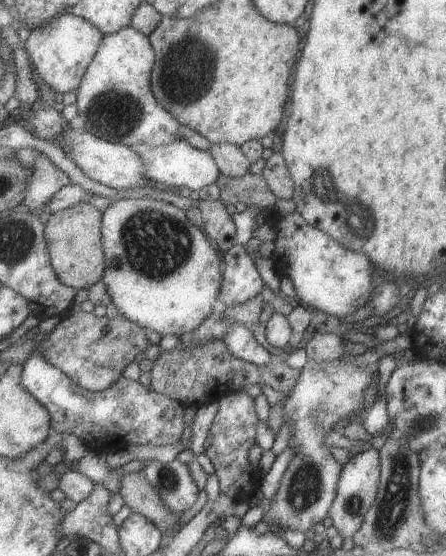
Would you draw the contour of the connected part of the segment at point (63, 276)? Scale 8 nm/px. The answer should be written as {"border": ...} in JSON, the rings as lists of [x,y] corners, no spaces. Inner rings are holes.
{"border":[[[89,202],[60,210],[46,217],[45,236],[49,243],[53,268],[63,284],[90,289],[103,279],[107,255],[103,240],[103,213]]]}

